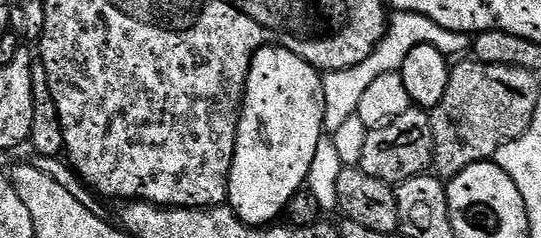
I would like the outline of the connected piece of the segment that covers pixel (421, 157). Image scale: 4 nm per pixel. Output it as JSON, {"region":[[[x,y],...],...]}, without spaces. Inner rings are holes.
{"region":[[[411,105],[408,113],[400,113],[396,121],[367,131],[364,153],[360,153],[358,166],[368,177],[397,185],[417,175],[425,175],[431,170],[434,161],[434,138],[430,111]]]}

